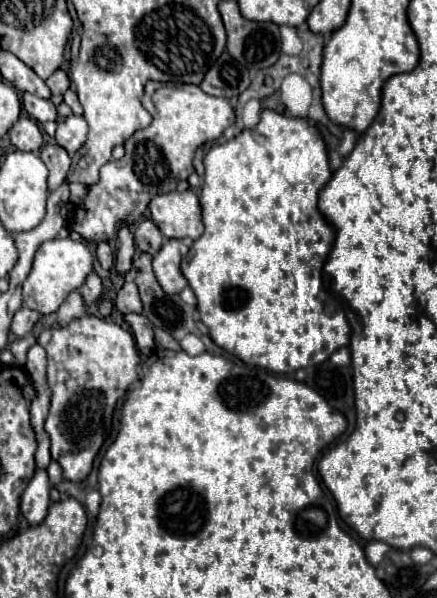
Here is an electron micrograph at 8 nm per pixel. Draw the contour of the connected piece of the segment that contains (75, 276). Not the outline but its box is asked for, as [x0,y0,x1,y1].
[23,239,93,315]

